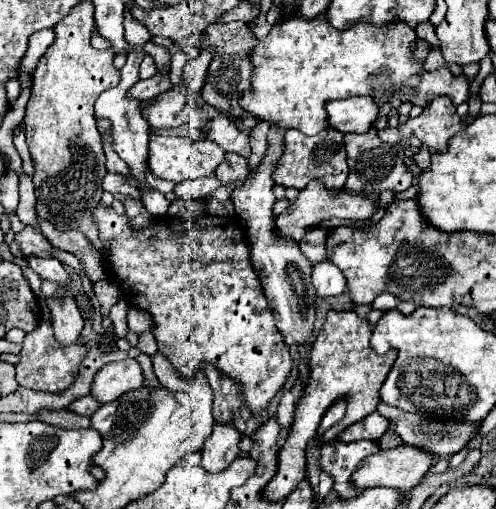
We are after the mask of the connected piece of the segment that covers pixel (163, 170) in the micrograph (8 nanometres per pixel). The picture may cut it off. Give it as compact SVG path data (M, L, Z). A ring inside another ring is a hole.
M151 134L149 138L149 170L153 176L171 180L175 184L183 180L195 180L203 178L215 172L215 168L223 162L223 148L219 148L211 140L193 140L189 136L159 136Z

